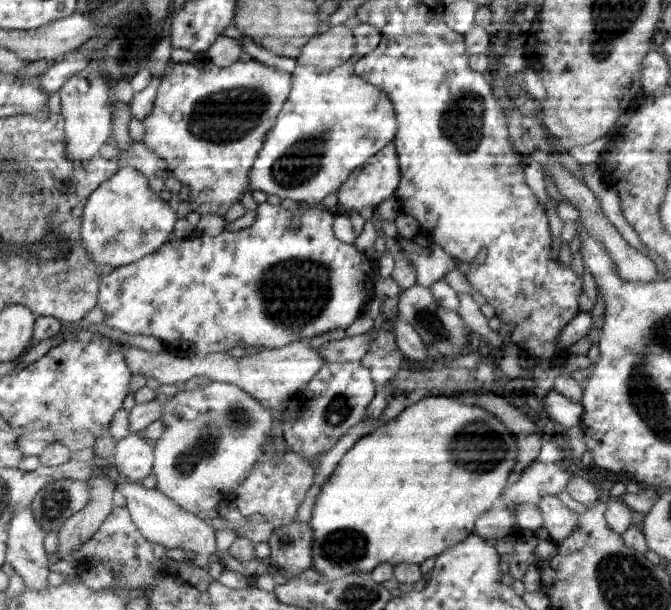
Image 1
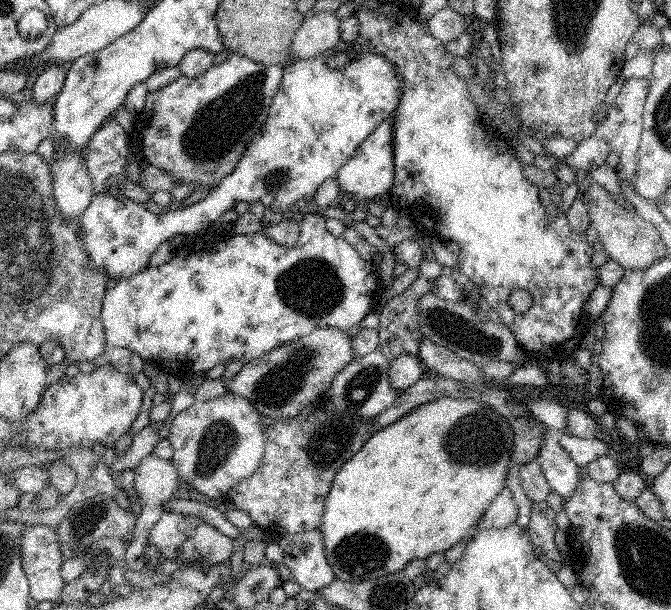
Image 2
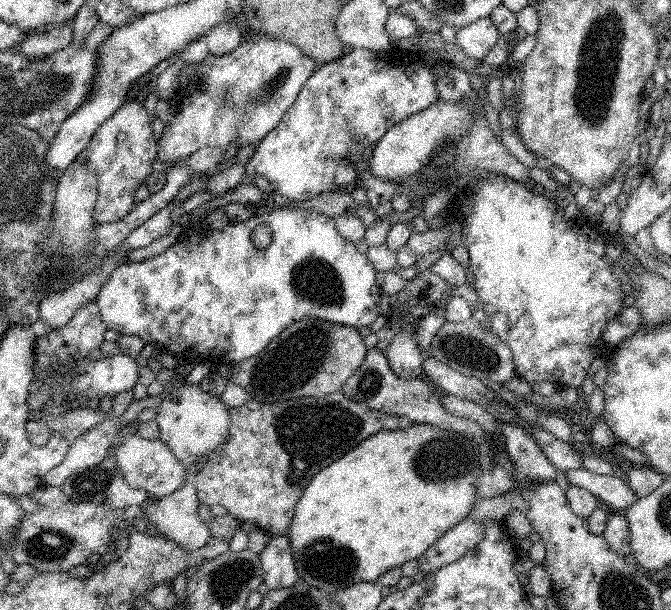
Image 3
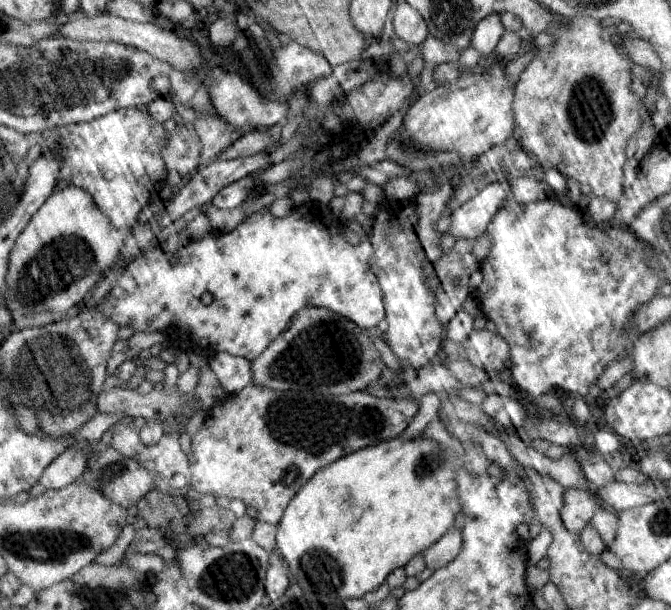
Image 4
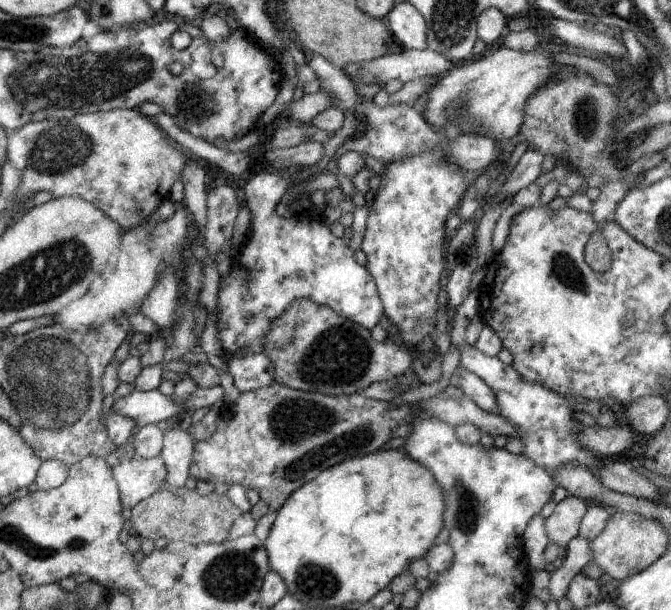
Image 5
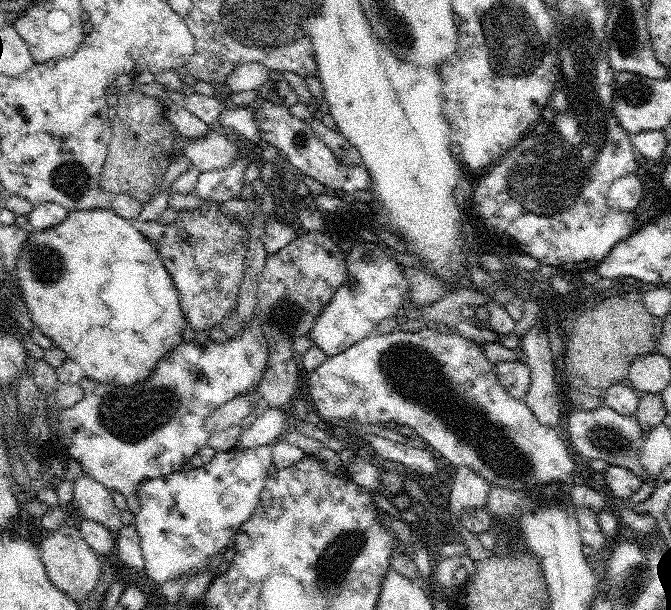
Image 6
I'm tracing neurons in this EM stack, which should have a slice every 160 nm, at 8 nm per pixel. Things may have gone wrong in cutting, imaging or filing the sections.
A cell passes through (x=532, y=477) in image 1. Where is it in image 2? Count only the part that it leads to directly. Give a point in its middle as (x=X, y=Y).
(x=582, y=451)

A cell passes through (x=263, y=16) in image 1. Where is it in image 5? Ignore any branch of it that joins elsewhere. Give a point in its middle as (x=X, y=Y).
(x=327, y=20)

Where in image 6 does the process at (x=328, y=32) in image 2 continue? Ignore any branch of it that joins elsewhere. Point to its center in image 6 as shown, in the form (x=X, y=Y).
(x=651, y=373)

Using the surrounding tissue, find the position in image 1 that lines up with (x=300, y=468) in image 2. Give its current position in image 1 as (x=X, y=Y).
(x=283, y=463)

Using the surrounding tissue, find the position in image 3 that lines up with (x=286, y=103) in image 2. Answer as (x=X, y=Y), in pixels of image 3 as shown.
(x=307, y=99)

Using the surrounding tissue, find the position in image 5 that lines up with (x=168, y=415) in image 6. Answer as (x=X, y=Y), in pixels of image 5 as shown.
(x=456, y=465)

